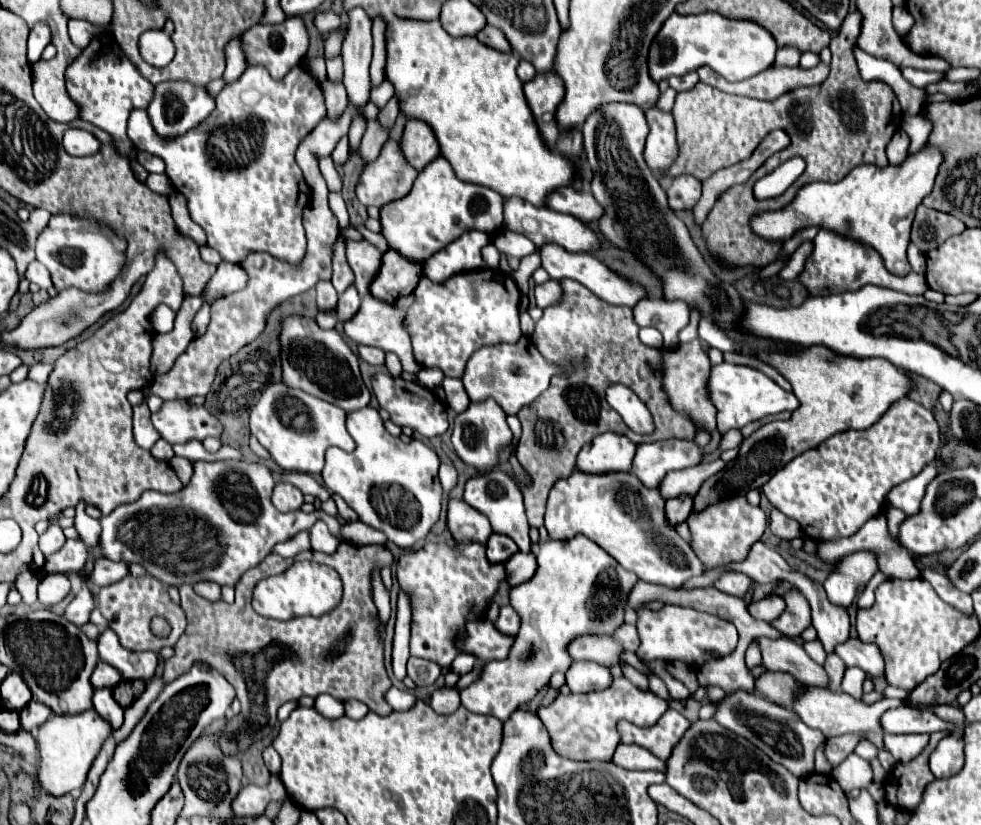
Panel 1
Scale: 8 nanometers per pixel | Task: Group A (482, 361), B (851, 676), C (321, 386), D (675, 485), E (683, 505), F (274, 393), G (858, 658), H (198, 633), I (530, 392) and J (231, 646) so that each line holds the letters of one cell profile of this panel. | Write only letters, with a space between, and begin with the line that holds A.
A I
B
C
D
E
F
G
H J

